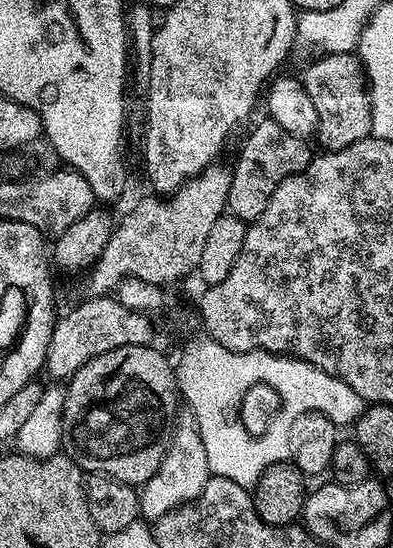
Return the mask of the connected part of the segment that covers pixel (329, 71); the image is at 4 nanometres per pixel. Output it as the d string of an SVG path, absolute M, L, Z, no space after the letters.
M337 53L336 55L320 54L301 72L303 88L313 100L317 109L317 129L314 138L319 139L323 151L345 149L357 141L371 135L370 97L368 84L365 82L364 66L358 54Z

